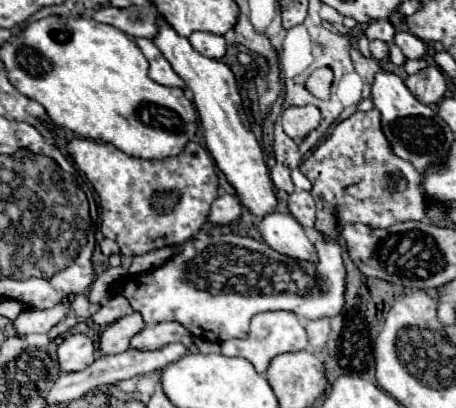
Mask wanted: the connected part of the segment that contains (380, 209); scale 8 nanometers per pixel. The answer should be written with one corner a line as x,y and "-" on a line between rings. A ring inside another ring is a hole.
357,110
351,118
337,124
331,136
313,150
299,170
313,184
311,194
317,202
315,228
331,238
337,238
341,228
351,222
361,222
369,228
389,228
407,220
425,220
427,202
423,200
423,194
419,194
421,174
411,162
393,154
391,144
381,130
379,110
-
383,170
399,170
399,174
411,182
411,190
407,190
407,194
387,194
387,190
379,186
379,174
383,174

